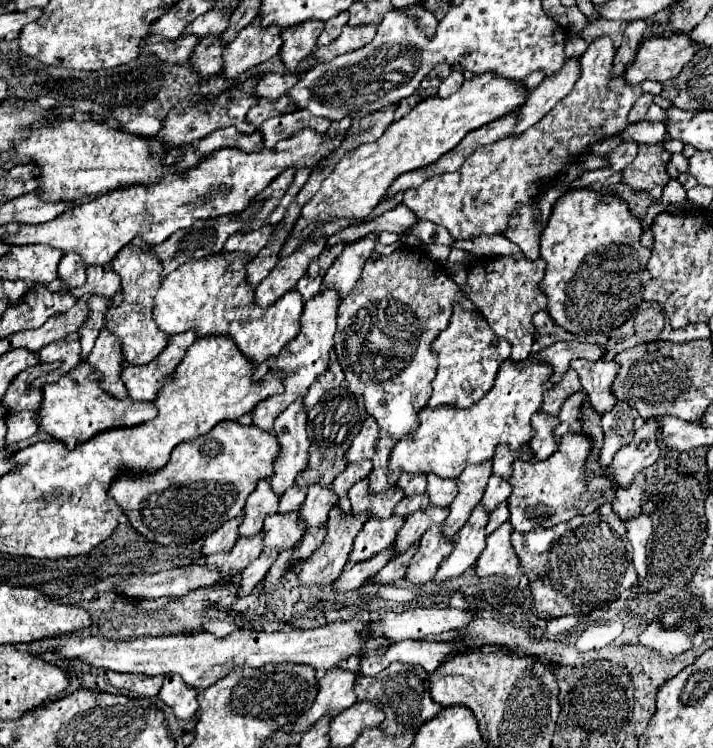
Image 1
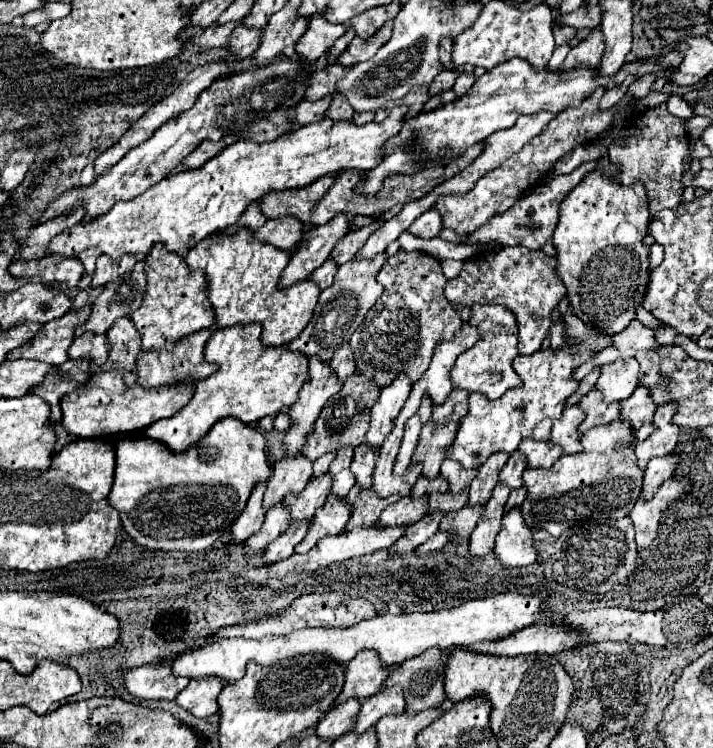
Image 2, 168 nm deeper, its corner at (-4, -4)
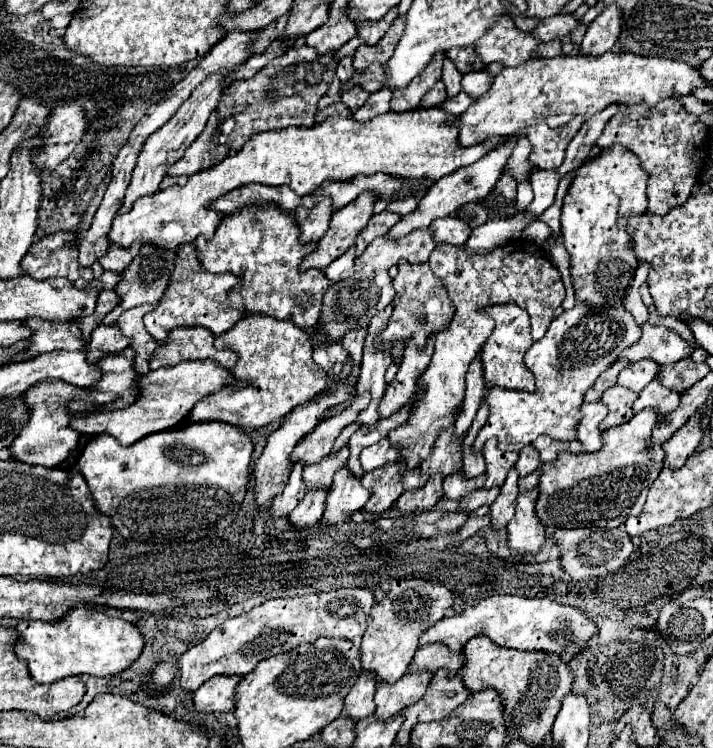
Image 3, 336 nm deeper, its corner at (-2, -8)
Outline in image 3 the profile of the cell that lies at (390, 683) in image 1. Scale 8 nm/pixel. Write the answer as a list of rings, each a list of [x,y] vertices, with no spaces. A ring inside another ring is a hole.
[[[427,644],[415,652],[415,658],[411,660],[407,674],[419,672],[419,670],[429,670],[431,674],[435,674],[439,668],[447,668],[455,676],[461,664],[463,664],[461,652],[451,652],[443,644]]]

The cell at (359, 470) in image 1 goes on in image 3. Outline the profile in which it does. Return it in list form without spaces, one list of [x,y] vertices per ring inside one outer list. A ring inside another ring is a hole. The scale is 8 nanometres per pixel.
[[[383,438],[383,440],[379,440],[379,444],[367,446],[361,452],[359,460],[361,460],[361,466],[365,472],[373,472],[375,468],[383,468],[387,464],[393,464],[393,460],[397,460],[397,456],[399,456],[397,448],[391,448],[389,440]]]

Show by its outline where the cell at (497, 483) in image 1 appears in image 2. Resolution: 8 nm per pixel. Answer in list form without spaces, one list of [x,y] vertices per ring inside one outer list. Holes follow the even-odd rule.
[[[517,450],[517,452],[513,452],[513,454],[511,454],[511,458],[507,460],[505,468],[501,470],[501,474],[499,474],[499,480],[501,480],[501,482],[505,482],[505,484],[509,484],[509,488],[511,488],[511,490],[519,488],[519,486],[523,484],[523,480],[521,480],[521,474],[523,474],[525,466],[527,466],[527,460],[525,460],[525,456],[523,456],[519,450]]]

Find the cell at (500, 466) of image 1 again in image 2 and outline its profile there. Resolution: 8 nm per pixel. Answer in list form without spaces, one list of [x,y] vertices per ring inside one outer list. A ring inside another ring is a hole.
[[[523,440],[519,448],[527,456],[529,468],[551,468],[553,462],[563,454],[561,446],[555,442],[541,442],[541,440]]]

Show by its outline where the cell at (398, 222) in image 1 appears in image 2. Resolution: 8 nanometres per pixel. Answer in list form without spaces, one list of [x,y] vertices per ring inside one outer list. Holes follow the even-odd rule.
[[[431,208],[423,216],[419,216],[409,228],[411,234],[415,234],[419,238],[425,238],[425,240],[437,238],[441,234],[441,230],[443,230],[443,220],[441,220],[441,214],[435,208]]]

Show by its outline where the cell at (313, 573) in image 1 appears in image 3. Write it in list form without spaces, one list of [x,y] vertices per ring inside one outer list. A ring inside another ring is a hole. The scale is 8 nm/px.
[[[387,464],[375,472],[363,474],[361,484],[371,490],[371,498],[363,506],[361,512],[369,514],[383,514],[393,506],[393,502],[407,490],[423,488],[425,478],[419,478],[419,468],[403,474],[403,466]]]

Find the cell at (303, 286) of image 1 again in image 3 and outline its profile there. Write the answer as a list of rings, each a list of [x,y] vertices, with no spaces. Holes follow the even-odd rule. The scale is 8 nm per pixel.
[[[349,248],[343,256],[339,256],[337,260],[333,260],[327,268],[325,268],[325,276],[331,284],[339,282],[339,280],[345,280],[345,278],[351,278],[353,274],[353,260],[355,260],[355,250]]]

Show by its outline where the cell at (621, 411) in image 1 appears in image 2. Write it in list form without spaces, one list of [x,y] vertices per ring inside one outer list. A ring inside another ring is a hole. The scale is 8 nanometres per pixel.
[[[639,386],[627,400],[621,402],[623,410],[621,410],[621,418],[623,420],[631,420],[633,428],[635,428],[635,436],[637,442],[643,442],[651,432],[655,432],[655,424],[653,424],[653,416],[657,410],[657,404],[651,400],[651,390]]]

